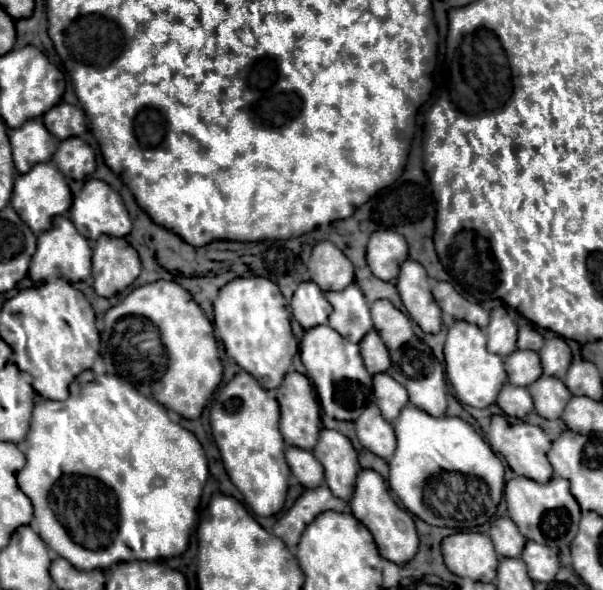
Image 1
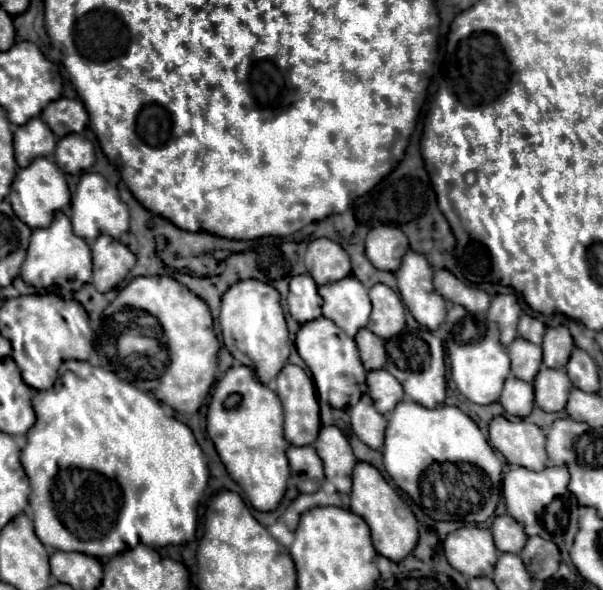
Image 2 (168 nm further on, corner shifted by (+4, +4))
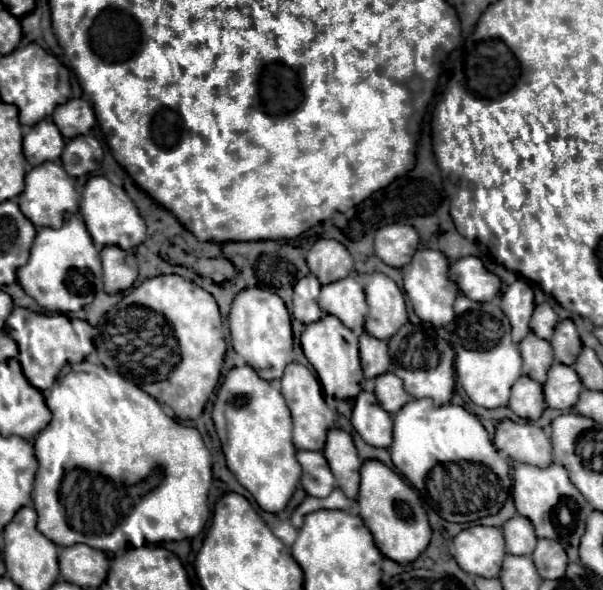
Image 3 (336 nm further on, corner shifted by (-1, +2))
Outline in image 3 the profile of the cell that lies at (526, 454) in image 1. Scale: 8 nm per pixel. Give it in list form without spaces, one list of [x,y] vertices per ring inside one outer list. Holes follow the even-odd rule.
[[[503,420],[497,426],[495,440],[497,450],[503,450],[513,462],[549,466],[551,464],[551,440],[539,426],[523,426],[513,420]]]

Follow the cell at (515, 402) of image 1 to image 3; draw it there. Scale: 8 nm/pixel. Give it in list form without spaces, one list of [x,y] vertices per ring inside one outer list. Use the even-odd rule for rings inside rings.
[[[521,376],[517,384],[513,386],[509,408],[521,418],[539,420],[543,410],[547,408],[543,392],[541,392],[541,384],[537,384],[529,376]]]

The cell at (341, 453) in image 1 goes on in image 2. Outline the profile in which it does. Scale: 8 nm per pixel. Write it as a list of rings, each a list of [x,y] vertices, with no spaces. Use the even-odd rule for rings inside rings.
[[[322,426],[314,442],[314,448],[324,462],[326,480],[332,482],[340,494],[350,494],[352,490],[350,474],[356,464],[356,458],[352,454],[346,436],[336,426]]]

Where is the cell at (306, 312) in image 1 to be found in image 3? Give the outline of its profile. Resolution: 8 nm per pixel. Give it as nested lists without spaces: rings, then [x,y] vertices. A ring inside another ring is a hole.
[[[313,274],[301,278],[295,284],[295,292],[293,292],[293,316],[297,320],[301,320],[303,324],[317,322],[323,316],[321,308],[317,304],[319,288],[321,288],[321,284],[319,284],[319,280]]]

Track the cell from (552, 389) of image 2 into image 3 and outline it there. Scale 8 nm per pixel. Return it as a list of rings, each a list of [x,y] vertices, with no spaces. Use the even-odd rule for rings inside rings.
[[[553,364],[549,368],[549,378],[543,384],[545,402],[549,408],[569,410],[575,406],[581,388],[583,388],[583,384],[571,366]]]

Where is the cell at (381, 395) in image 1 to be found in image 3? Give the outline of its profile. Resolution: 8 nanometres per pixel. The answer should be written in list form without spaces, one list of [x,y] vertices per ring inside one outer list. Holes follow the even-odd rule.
[[[385,372],[375,378],[375,396],[389,414],[399,412],[411,400],[401,384],[401,378],[397,378],[393,372]]]

